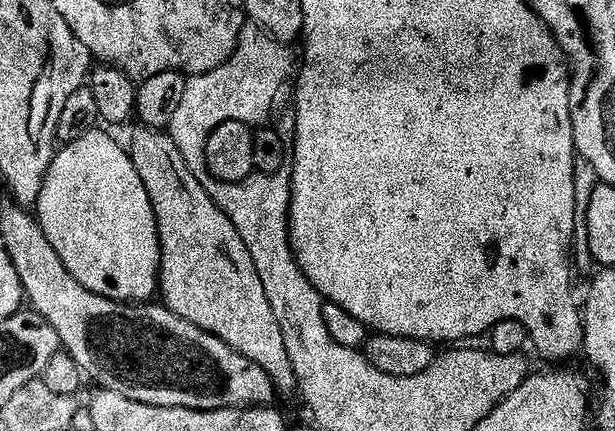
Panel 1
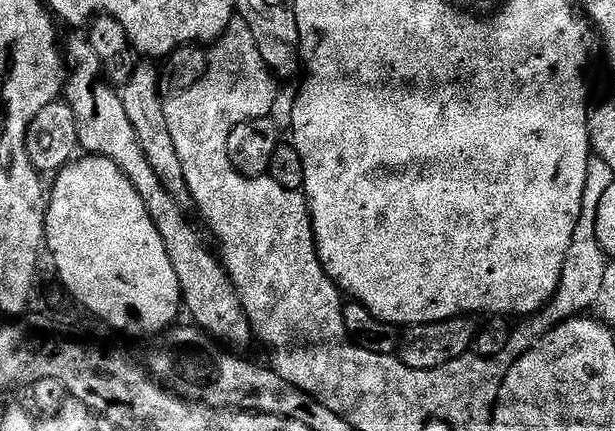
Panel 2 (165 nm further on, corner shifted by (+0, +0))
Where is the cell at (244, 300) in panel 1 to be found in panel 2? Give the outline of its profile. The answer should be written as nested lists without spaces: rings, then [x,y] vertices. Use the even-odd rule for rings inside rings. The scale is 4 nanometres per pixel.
[[[137,63],[130,82],[126,82],[120,97],[126,106],[126,114],[130,117],[130,126],[134,126],[134,134],[138,134],[138,142],[142,146],[142,154],[154,166],[154,174],[173,194],[184,194],[188,191],[186,178],[182,174],[182,162],[178,162],[178,150],[174,150],[174,141],[170,138],[170,130],[166,127],[165,97],[160,96],[160,72],[155,63]]]

